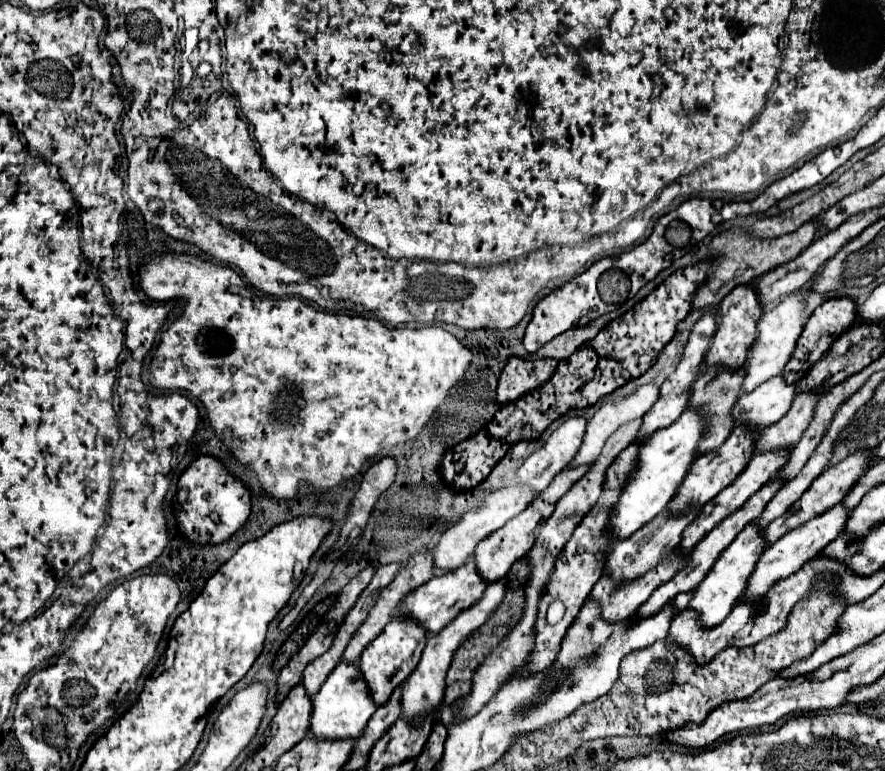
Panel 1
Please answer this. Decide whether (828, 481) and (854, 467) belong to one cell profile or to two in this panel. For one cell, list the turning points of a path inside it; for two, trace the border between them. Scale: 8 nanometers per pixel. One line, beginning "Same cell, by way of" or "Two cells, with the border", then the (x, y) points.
Same cell, by way of (844, 477)

